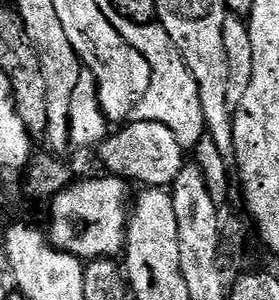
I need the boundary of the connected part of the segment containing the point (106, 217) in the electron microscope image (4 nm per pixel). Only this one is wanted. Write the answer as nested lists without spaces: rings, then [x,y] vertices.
[[[103,175],[104,177],[96,177],[93,181],[84,181],[81,183],[73,184],[72,188],[67,189],[59,193],[57,197],[53,197],[50,202],[50,208],[52,208],[52,233],[50,229],[50,240],[53,245],[58,249],[64,250],[65,253],[73,253],[74,256],[81,259],[116,259],[125,252],[126,249],[126,230],[130,222],[130,197],[128,201],[128,188],[130,188],[129,182],[125,178],[115,175]]]

